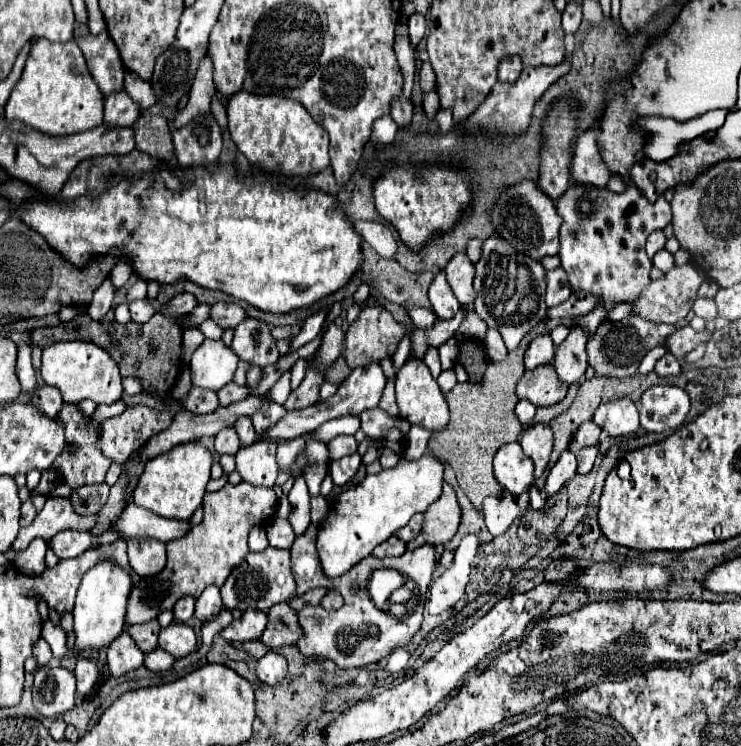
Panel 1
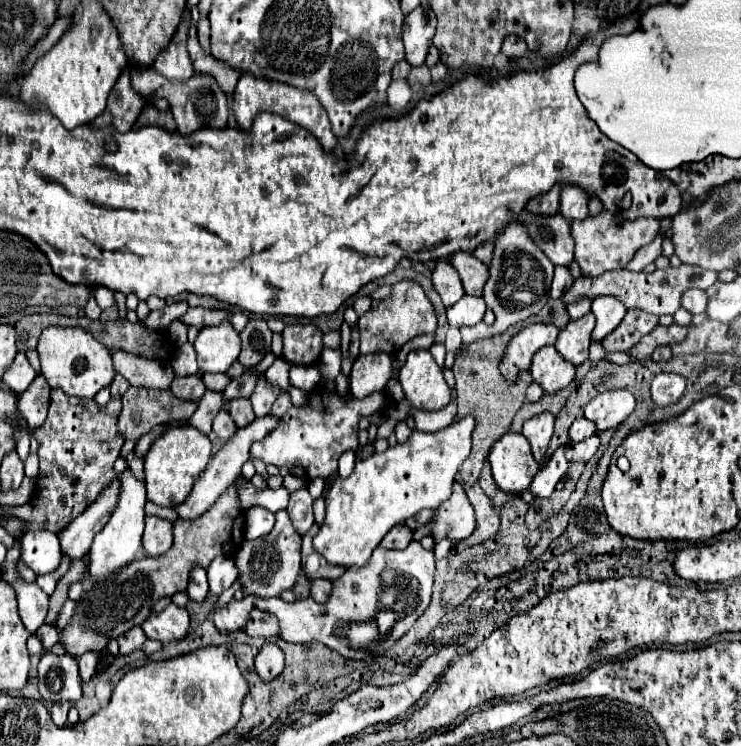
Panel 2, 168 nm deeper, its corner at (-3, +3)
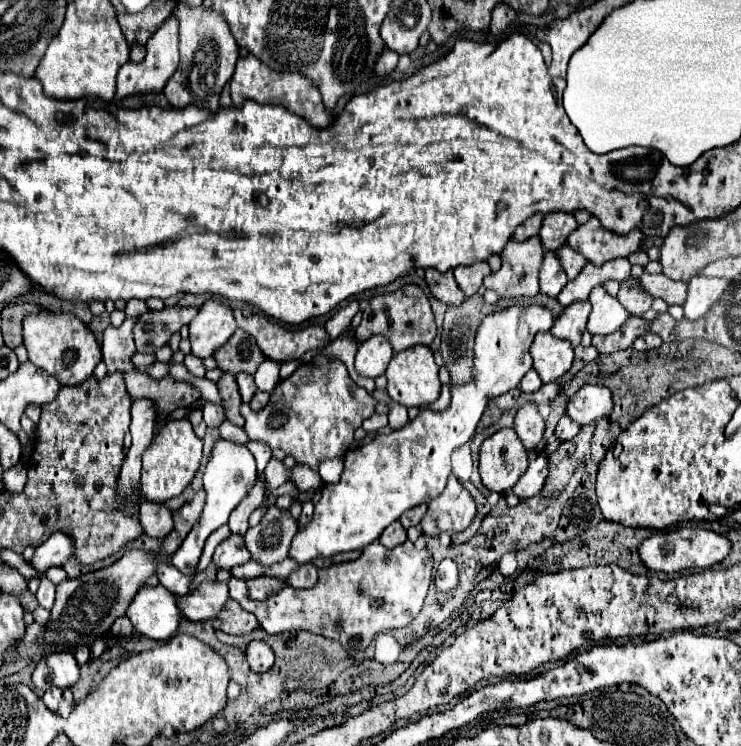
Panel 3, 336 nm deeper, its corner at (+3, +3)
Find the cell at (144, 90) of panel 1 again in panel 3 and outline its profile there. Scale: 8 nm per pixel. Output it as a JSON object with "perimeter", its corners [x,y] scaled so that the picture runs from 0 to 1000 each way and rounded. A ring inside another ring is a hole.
{"perimeter":[[[225,23],[215,39],[209,42],[209,47],[204,47],[204,52],[198,55],[198,74],[190,84],[179,84],[171,82],[163,92],[161,92],[161,103],[158,103],[158,125],[155,125],[155,135],[163,135],[174,127],[188,127],[188,125],[201,125],[201,122],[217,122],[223,117],[223,111],[228,109],[228,103],[236,98],[239,84],[242,84],[242,44],[239,44],[239,25],[236,23]]]}

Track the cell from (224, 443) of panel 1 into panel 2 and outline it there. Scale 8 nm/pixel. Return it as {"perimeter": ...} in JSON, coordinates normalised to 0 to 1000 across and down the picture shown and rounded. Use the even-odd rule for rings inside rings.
{"perimeter":[[[298,551],[290,564],[287,564],[287,580],[298,588],[298,591],[309,591],[314,586],[314,580],[320,578],[320,570],[314,567],[312,556],[306,551]]]}

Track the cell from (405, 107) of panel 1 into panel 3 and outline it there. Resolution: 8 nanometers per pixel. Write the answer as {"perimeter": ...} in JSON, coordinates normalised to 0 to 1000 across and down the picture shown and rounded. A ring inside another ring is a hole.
{"perimeter":[[[520,66],[520,68],[517,68],[517,74],[511,74],[511,79],[506,82],[506,98],[509,98],[509,101],[514,101],[514,103],[525,101],[525,98],[533,92],[536,79],[538,79],[538,74],[536,74],[533,68]]]}

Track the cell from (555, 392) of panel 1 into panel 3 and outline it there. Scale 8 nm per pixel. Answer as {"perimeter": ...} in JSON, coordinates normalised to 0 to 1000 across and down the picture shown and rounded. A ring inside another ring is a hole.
{"perimeter":[[[741,444],[725,446],[717,462],[719,492],[733,513],[760,505],[773,487],[773,465],[765,454],[749,454]]]}

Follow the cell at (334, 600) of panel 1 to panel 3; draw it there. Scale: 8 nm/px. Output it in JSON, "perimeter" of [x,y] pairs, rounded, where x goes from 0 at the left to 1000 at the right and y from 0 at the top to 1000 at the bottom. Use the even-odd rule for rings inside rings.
{"perimeter":[[[412,755],[404,757],[398,765],[390,768],[387,782],[398,790],[417,790],[428,782],[428,760],[422,755]]]}

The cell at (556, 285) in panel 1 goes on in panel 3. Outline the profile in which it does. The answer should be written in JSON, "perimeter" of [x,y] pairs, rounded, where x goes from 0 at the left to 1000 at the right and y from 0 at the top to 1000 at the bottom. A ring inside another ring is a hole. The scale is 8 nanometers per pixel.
{"perimeter":[[[738,336],[733,345],[733,355],[730,355],[730,366],[727,366],[727,382],[730,382],[730,393],[741,395],[741,398],[752,398],[754,390],[762,385],[765,379],[765,369],[754,353],[754,345],[749,336]]]}

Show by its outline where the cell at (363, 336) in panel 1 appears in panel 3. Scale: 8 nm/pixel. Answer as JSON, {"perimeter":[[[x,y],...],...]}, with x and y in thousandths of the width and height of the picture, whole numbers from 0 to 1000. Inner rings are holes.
{"perimeter":[[[544,382],[541,387],[503,398],[498,412],[490,417],[490,428],[479,441],[482,457],[493,457],[501,449],[520,449],[528,457],[530,471],[544,471],[557,462],[579,462],[587,454],[587,430],[579,409],[579,398],[563,382]]]}

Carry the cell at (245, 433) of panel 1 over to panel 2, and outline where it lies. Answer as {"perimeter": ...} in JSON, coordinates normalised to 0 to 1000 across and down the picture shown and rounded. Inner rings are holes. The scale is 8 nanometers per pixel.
{"perimeter":[[[336,535],[309,538],[309,556],[314,559],[320,572],[331,572],[331,570],[341,567],[341,562],[344,562],[344,554],[341,554],[341,546],[339,546]]]}

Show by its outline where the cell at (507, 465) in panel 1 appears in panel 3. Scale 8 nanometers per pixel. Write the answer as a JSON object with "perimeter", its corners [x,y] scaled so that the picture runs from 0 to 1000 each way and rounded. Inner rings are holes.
{"perimeter":[[[679,575],[660,583],[646,602],[646,634],[660,658],[682,661],[711,631],[714,607],[695,575]]]}

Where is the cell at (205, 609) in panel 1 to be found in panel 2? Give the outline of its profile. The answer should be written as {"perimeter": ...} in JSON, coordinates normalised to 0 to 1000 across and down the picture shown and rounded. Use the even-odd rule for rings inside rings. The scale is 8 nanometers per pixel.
{"perimeter":[[[293,747],[285,757],[282,757],[282,765],[279,765],[279,773],[282,773],[282,792],[287,798],[298,798],[304,790],[309,790],[317,776],[320,776],[320,763],[317,763],[317,755],[314,749],[306,749],[306,747]]]}

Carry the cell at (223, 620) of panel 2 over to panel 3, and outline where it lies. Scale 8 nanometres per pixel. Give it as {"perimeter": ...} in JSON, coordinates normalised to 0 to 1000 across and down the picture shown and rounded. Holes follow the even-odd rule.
{"perimeter":[[[274,779],[252,798],[236,798],[242,808],[242,819],[258,832],[277,832],[290,830],[309,803],[306,784],[296,779]]]}

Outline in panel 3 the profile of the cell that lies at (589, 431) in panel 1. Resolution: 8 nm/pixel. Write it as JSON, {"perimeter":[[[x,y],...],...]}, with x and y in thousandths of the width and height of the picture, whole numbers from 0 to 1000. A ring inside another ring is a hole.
{"perimeter":[[[760,556],[760,559],[754,562],[752,572],[749,572],[749,583],[752,583],[754,591],[768,591],[768,588],[773,588],[773,586],[781,580],[781,575],[784,575],[784,572],[781,572],[773,562],[768,562],[765,556]]]}

